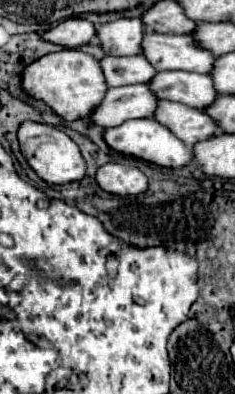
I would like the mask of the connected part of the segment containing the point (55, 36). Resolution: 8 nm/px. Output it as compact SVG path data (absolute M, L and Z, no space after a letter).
M67 19L67 21L61 21L57 27L41 33L41 39L61 45L61 47L77 49L89 43L89 39L95 37L95 31L97 27L89 23L87 19Z

